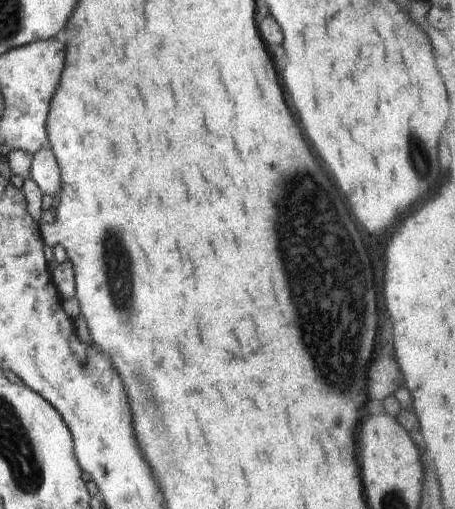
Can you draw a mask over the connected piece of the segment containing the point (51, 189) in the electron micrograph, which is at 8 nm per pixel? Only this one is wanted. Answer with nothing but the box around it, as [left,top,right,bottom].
[31,146,62,198]

